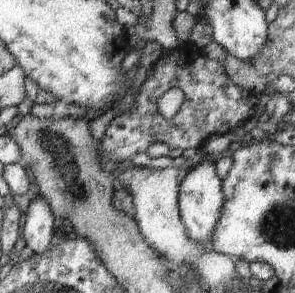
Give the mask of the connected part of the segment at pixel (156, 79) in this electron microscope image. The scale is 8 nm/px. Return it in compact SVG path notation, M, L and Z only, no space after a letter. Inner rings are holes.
M179 49L162 55L149 70L130 109L108 124L97 143L99 148L105 150L109 160L118 164L129 162L136 154L145 152L153 142L165 142L171 150L199 150L211 135L231 136L253 125L261 94L233 84L228 78L224 63L218 60L208 59L201 53L193 60L181 62L179 58ZM171 88L180 88L185 98L180 111L173 118L165 119L160 113L157 98Z

